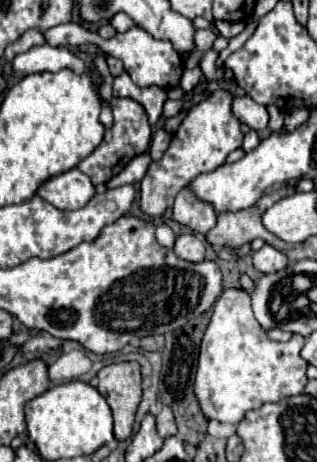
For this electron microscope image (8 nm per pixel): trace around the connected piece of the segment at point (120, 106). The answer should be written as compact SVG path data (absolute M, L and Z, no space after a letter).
M113 97L111 99L111 111L115 117L115 123L111 129L105 131L105 137L101 141L101 145L89 155L85 157L77 169L81 169L85 175L89 175L89 179L93 181L93 185L97 183L107 183L111 177L115 177L133 157L145 153L149 149L149 139L151 139L151 127L147 121L147 113L145 109L133 101L133 99L119 99Z

